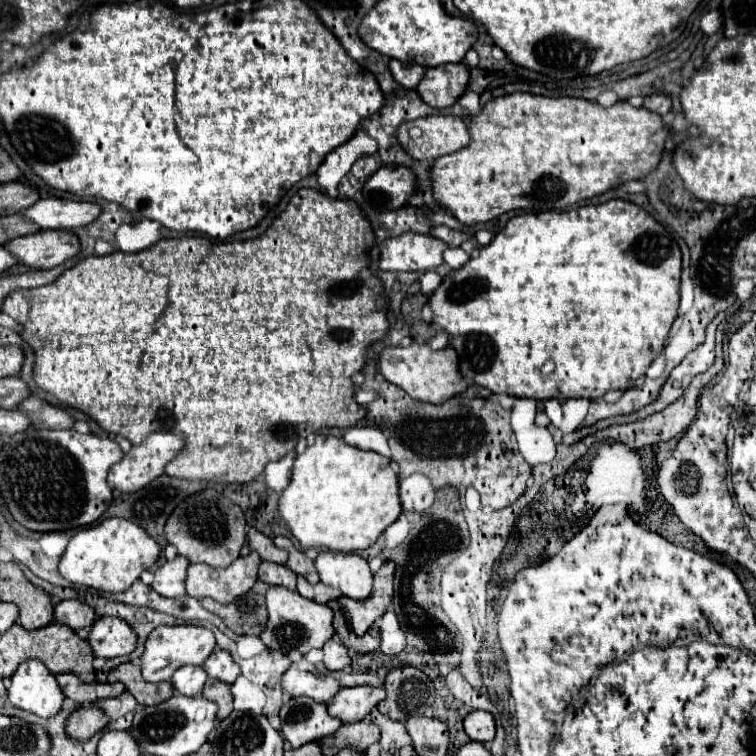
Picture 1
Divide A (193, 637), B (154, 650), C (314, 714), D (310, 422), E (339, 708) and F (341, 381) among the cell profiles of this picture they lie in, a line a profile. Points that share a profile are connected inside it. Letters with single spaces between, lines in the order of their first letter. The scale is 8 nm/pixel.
A B
C
D F
E

